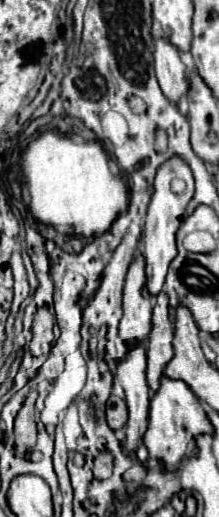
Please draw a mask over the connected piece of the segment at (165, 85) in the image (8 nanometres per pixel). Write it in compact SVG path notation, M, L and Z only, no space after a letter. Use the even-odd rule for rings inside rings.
M166 37L154 39L154 61L156 61L156 77L164 91L164 95L178 103L178 99L186 93L188 87L188 71L180 59L180 51Z

